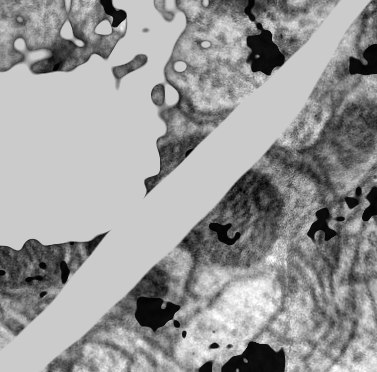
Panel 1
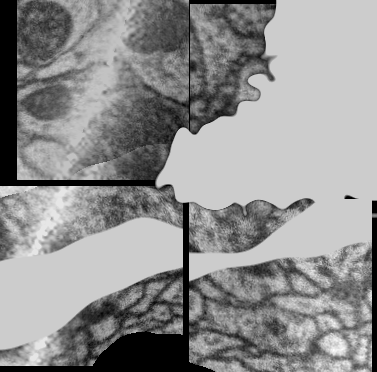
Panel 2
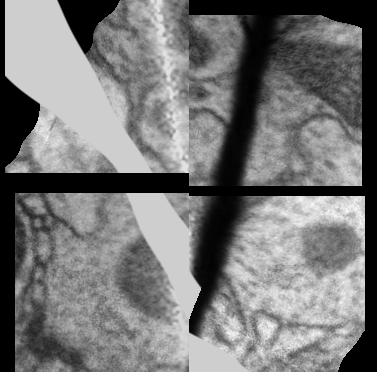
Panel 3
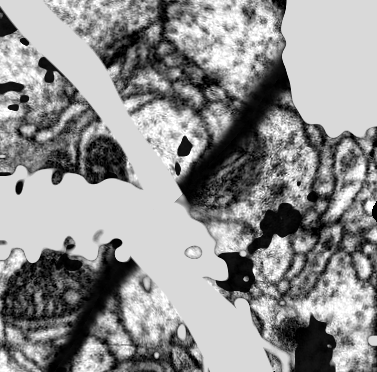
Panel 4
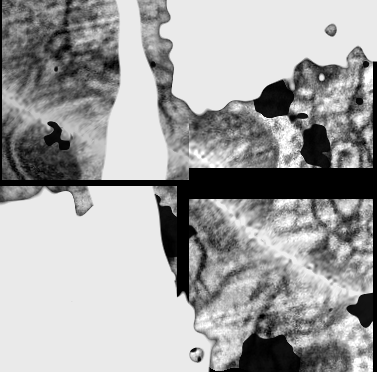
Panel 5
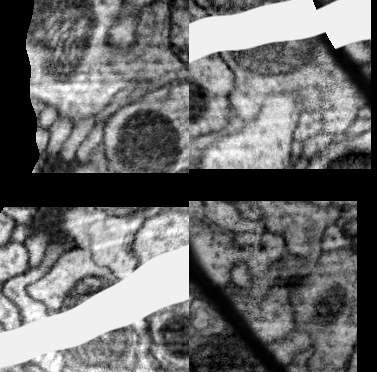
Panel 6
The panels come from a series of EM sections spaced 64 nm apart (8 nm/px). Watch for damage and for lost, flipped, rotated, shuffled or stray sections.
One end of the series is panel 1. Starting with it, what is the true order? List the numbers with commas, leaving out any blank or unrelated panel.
1, 4, 5, 6, 2, 3

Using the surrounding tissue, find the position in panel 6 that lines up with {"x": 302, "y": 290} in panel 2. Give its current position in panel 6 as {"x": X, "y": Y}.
{"x": 291, "y": 268}

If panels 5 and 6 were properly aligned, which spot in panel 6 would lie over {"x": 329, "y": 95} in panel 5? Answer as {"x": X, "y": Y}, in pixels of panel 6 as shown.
{"x": 326, "y": 362}

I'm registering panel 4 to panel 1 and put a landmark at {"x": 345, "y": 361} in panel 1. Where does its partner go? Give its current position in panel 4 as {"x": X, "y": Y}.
{"x": 318, "y": 297}

